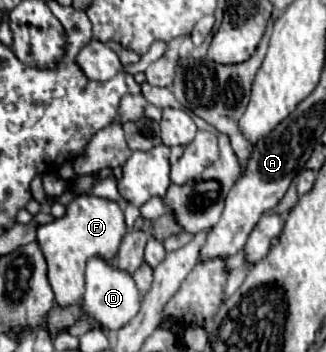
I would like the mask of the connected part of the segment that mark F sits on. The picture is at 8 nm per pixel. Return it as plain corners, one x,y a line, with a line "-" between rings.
77,195
67,205
65,217
55,219
37,229
37,243
47,259
49,283
59,305
73,305
81,301
87,259
95,255
115,257
115,253
119,251
119,241
123,239
125,231
127,231
125,219
119,205
111,199
95,195

